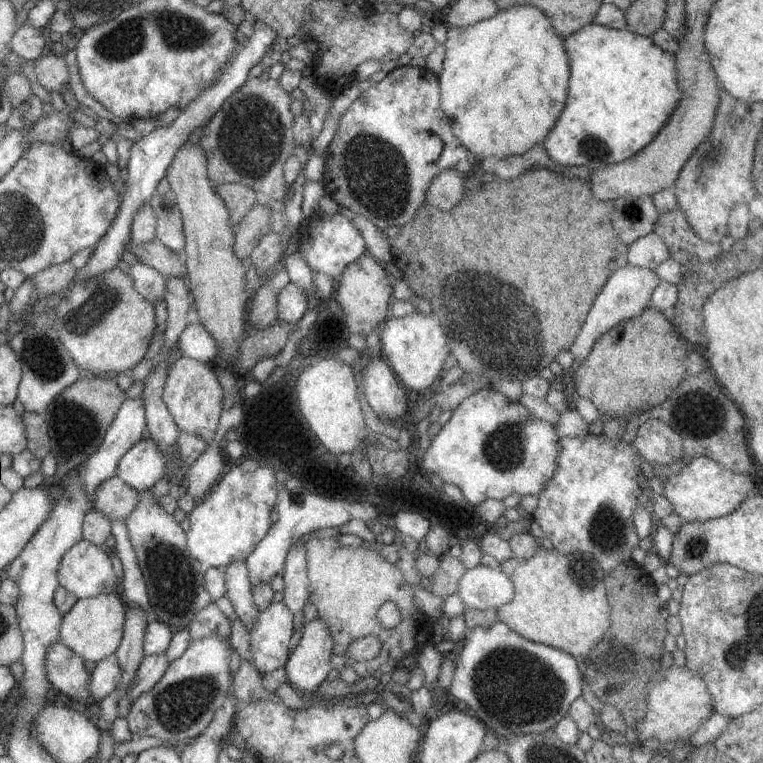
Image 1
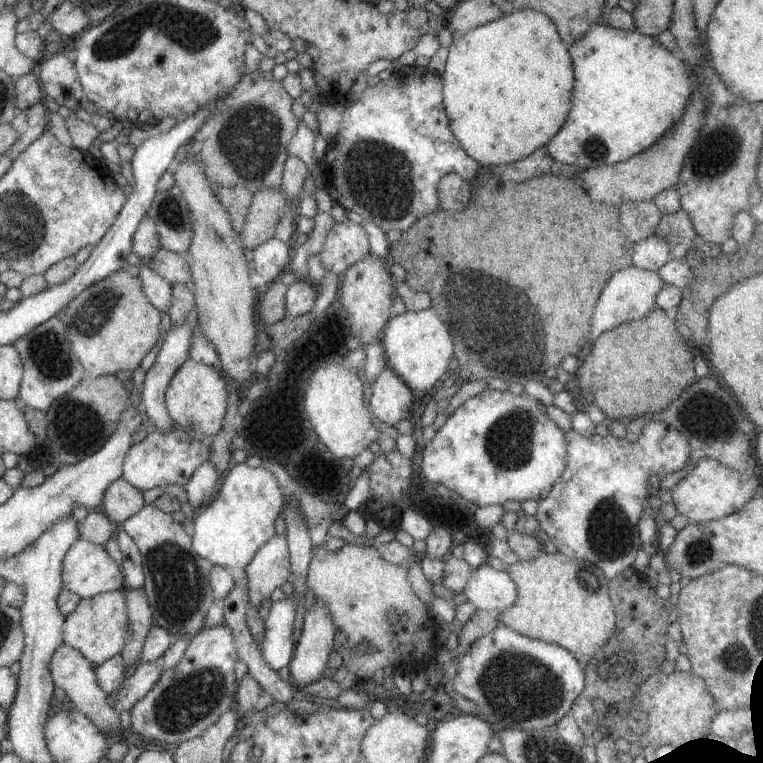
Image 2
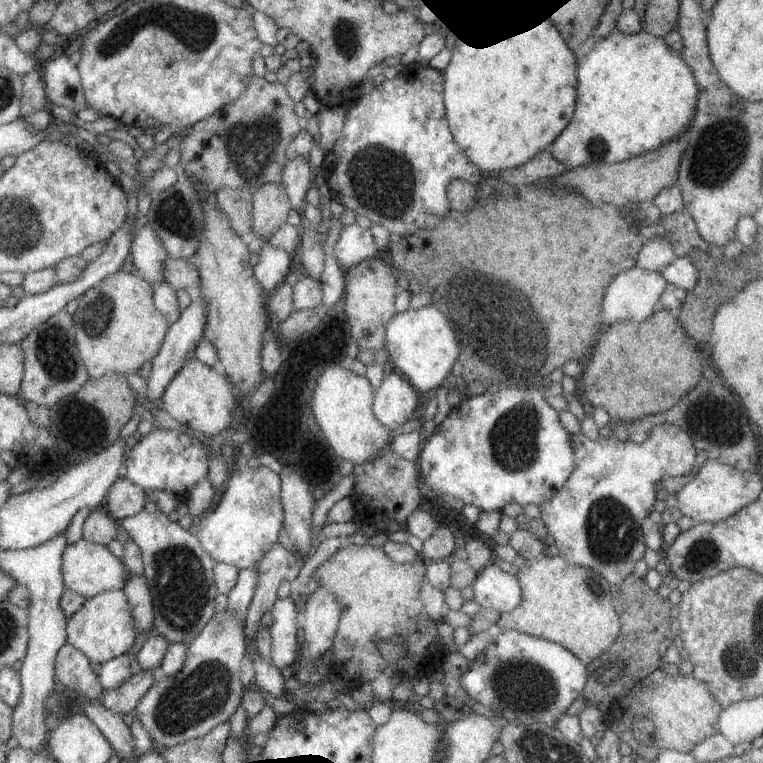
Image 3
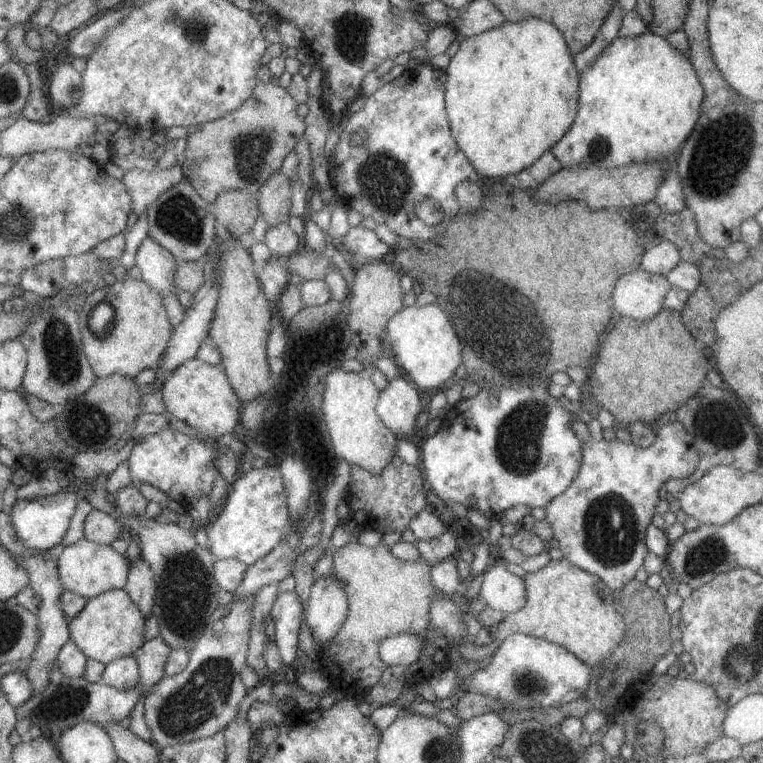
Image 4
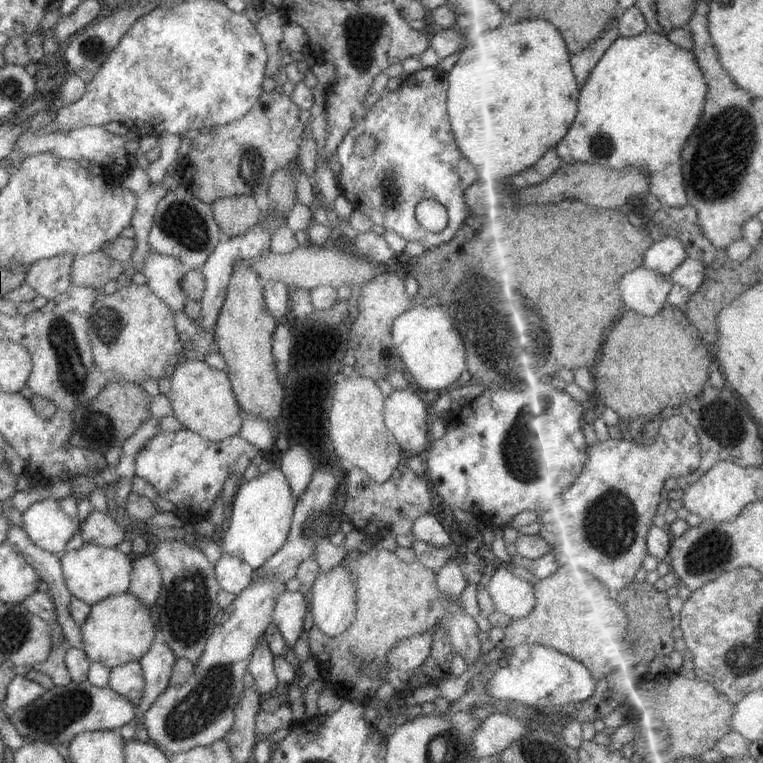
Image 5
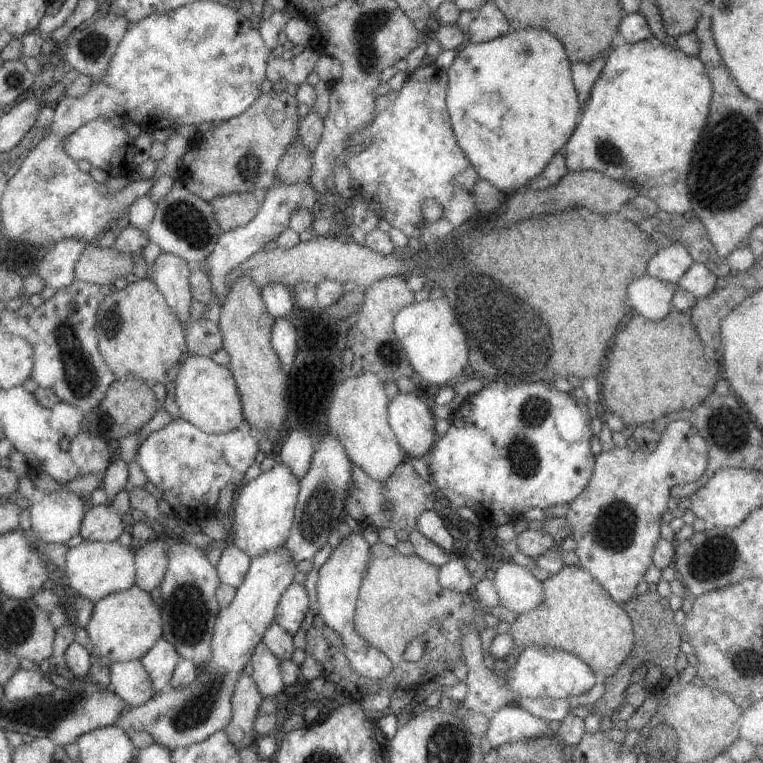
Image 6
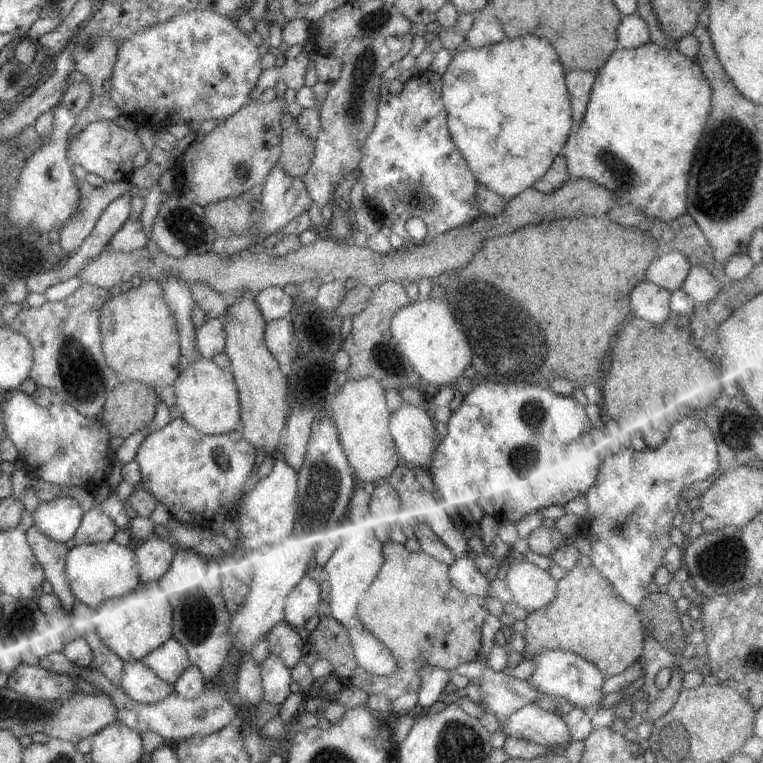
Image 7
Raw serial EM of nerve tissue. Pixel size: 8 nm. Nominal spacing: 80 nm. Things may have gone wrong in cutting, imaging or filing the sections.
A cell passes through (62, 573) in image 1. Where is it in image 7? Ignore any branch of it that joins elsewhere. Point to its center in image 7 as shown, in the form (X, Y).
(95, 572)

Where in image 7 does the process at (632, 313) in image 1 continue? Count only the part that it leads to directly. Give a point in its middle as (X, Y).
(649, 302)

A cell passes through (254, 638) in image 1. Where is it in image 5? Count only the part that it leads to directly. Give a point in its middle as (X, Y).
(291, 606)

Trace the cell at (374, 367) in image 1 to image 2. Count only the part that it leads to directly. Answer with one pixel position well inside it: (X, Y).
(389, 399)

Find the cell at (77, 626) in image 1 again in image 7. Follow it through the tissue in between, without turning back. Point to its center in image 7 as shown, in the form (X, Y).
(131, 624)

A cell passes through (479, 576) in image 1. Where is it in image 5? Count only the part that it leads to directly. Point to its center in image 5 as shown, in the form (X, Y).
(511, 596)

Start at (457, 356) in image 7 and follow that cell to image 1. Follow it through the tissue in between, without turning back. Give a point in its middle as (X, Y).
(414, 345)

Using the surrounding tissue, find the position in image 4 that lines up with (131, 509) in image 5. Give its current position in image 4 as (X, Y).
(130, 505)

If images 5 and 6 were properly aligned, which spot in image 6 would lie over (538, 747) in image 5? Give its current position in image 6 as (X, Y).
(537, 743)

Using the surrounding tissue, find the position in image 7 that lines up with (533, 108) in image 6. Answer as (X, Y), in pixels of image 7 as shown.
(528, 110)

